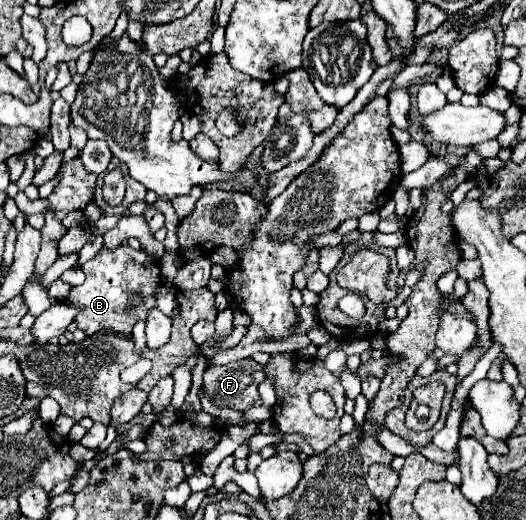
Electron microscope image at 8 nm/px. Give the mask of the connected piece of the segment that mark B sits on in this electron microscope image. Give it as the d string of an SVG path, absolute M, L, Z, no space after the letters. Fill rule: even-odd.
M121 245L113 251L101 249L81 269L87 279L81 287L73 287L67 297L67 303L79 309L79 315L75 319L79 329L85 331L85 335L93 335L97 331L115 331L119 335L125 335L127 339L131 338L133 325L139 319L145 321L149 309L157 307L157 287L163 285L157 259L151 259L145 251L135 251L129 245ZM133 293L139 293L145 299L145 305L127 313L125 305Z

